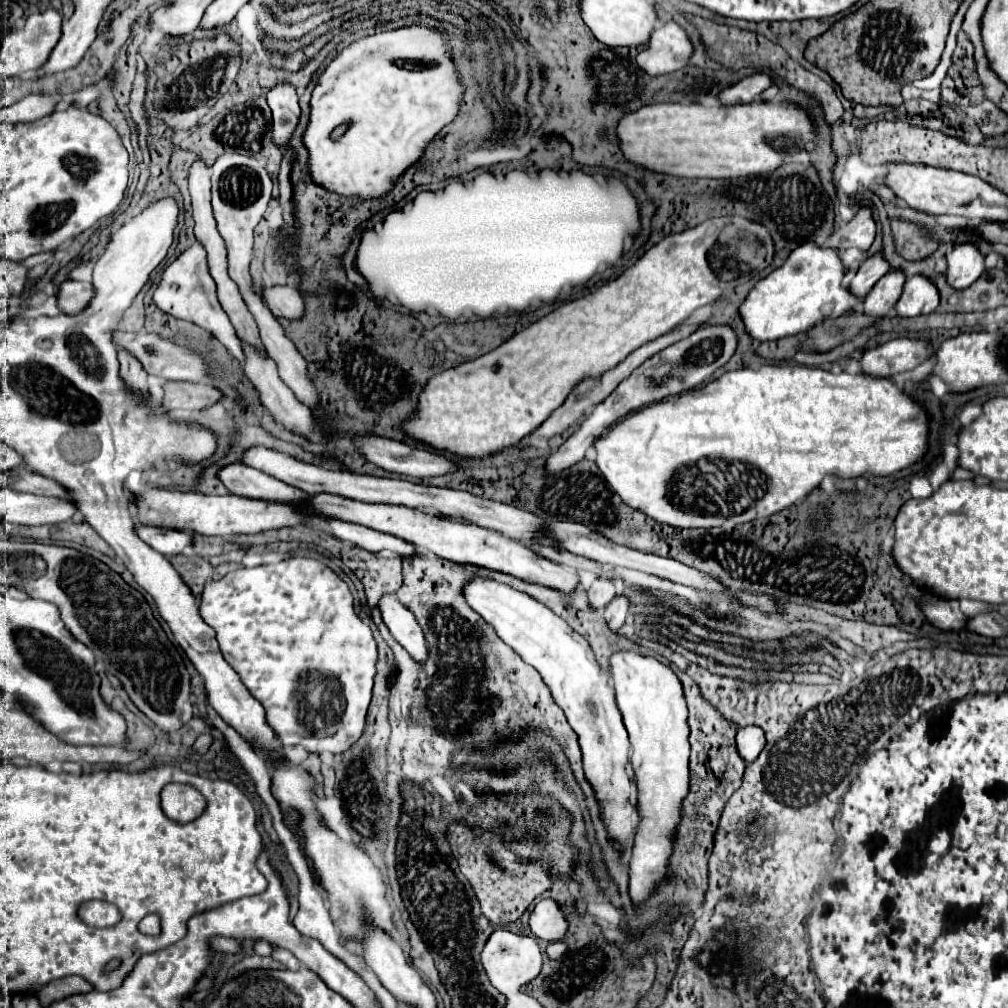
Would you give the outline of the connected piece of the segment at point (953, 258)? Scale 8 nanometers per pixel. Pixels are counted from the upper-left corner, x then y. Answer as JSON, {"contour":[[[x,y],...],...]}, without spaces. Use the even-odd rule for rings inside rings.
{"contour":[[[956,245],[948,255],[946,281],[954,289],[970,287],[984,273],[984,255],[974,245]]]}

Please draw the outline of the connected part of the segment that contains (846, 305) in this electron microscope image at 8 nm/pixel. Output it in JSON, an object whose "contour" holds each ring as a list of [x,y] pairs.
{"contour":[[[814,243],[800,245],[778,269],[760,279],[738,307],[746,333],[756,341],[776,341],[788,335],[810,331],[818,323],[840,317],[844,311],[854,309],[862,303],[862,299],[852,297],[842,287],[842,277],[844,267],[836,249],[822,249]]]}

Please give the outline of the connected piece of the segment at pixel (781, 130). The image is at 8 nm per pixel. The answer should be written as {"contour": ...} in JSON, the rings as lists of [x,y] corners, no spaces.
{"contour":[[[652,103],[624,115],[616,127],[620,151],[628,163],[674,177],[734,179],[766,173],[782,165],[786,155],[802,151],[814,139],[808,115],[796,105],[762,103],[734,107],[700,107],[682,103]]]}

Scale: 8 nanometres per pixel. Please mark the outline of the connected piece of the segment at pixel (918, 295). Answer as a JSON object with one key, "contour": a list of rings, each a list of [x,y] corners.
{"contour":[[[914,275],[906,281],[904,293],[896,303],[898,317],[912,317],[912,315],[930,315],[938,307],[938,291],[926,277]]]}

